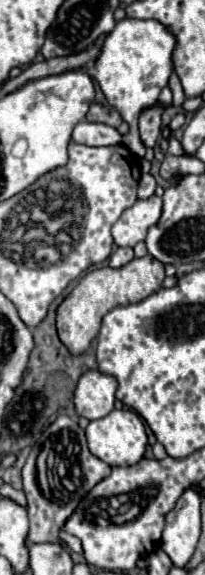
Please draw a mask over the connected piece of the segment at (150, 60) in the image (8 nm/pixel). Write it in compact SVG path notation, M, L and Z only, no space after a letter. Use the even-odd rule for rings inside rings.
M122 19L116 23L114 31L106 37L102 45L102 53L96 61L96 75L94 79L102 87L108 103L122 115L128 123L130 133L122 139L124 145L134 153L134 157L144 157L144 145L138 137L138 117L142 111L150 109L158 101L160 91L168 85L168 79L174 71L172 53L178 39L166 25L160 21L142 21L142 19Z

